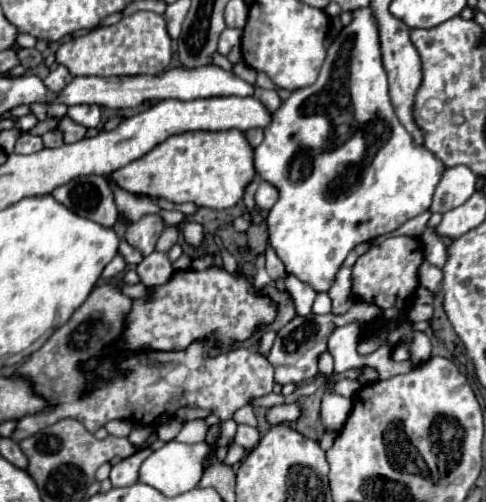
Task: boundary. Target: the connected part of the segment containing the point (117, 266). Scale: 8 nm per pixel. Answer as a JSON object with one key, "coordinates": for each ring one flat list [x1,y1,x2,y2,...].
{"coordinates":[[116,255,116,257,106,265,106,269,102,271,102,279,110,281,110,279,114,279,114,277,120,277,120,275,124,273,124,269,126,269,124,259,122,259,120,255]]}

